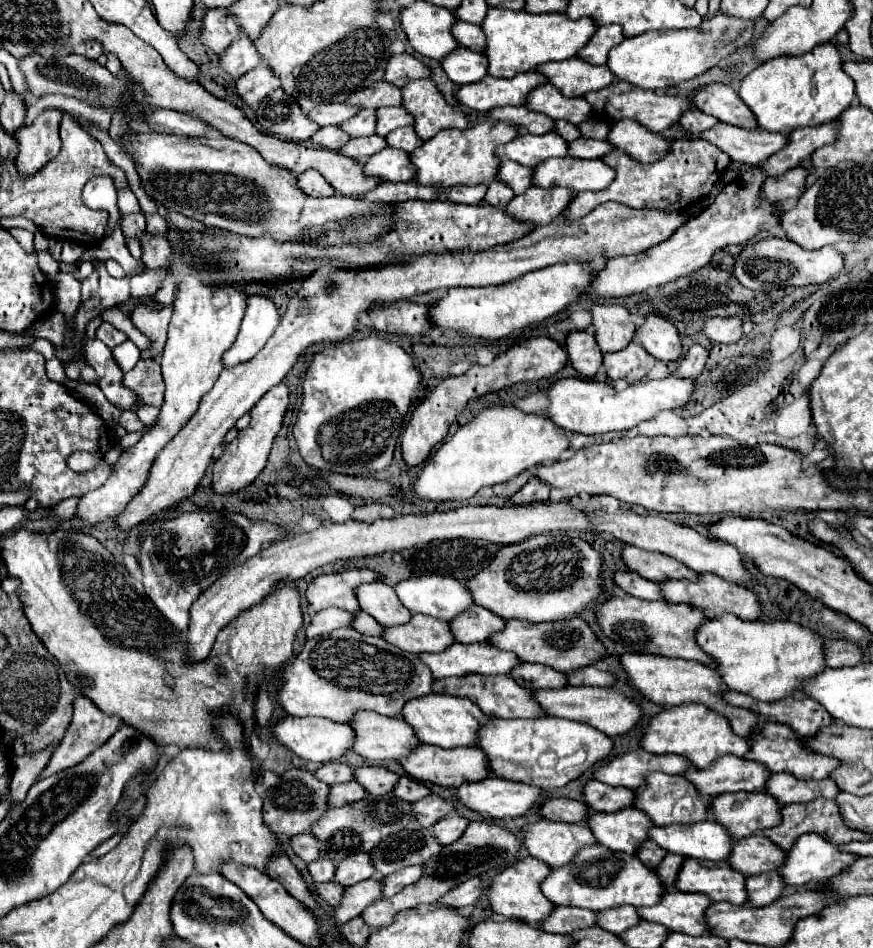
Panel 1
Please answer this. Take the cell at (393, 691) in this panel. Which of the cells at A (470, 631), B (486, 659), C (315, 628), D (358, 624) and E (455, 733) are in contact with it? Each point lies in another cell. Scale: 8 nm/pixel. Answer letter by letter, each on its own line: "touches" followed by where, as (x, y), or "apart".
A: apart
B: touches (425, 666)
C: touches (329, 633)
D: touches (363, 634)
E: touches (413, 698)

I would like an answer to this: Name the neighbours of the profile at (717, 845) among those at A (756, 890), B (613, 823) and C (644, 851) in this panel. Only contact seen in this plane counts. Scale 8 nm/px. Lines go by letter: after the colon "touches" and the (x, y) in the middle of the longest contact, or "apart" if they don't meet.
A: apart
B: touches (647, 831)
C: touches (657, 845)

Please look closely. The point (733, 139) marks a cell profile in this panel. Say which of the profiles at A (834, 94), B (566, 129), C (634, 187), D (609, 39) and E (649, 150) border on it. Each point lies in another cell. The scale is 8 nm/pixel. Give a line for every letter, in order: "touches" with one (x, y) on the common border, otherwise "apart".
A: touches (771, 133)
B: apart
C: touches (715, 146)
D: apart
E: apart

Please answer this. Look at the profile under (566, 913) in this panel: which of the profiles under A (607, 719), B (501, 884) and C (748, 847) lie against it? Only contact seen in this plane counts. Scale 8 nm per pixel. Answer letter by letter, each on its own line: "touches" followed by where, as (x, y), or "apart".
A: apart
B: touches (546, 916)
C: apart

